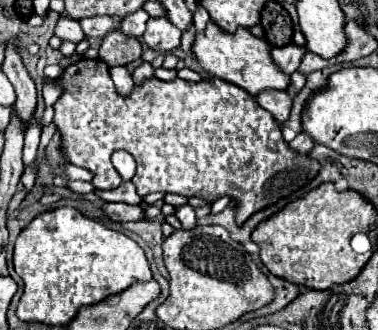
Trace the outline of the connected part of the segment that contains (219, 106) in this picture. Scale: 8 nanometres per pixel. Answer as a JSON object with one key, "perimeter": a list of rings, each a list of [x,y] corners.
{"perimeter":[[[80,59],[78,63],[68,65],[58,79],[44,77],[44,81],[50,81],[62,89],[62,95],[52,105],[54,125],[60,133],[58,153],[68,163],[92,171],[92,185],[98,189],[116,189],[122,183],[120,173],[110,163],[110,155],[116,149],[124,149],[138,165],[132,183],[136,185],[140,197],[148,193],[178,193],[184,197],[216,201],[228,193],[236,199],[236,221],[242,225],[258,209],[276,203],[278,199],[306,185],[320,169],[318,161],[310,159],[308,155],[298,155],[288,147],[276,119],[268,115],[268,111],[264,111],[252,95],[220,79],[190,83],[178,77],[172,81],[150,77],[134,85],[134,101],[130,101],[116,93],[110,79],[110,69],[104,61]]]}

